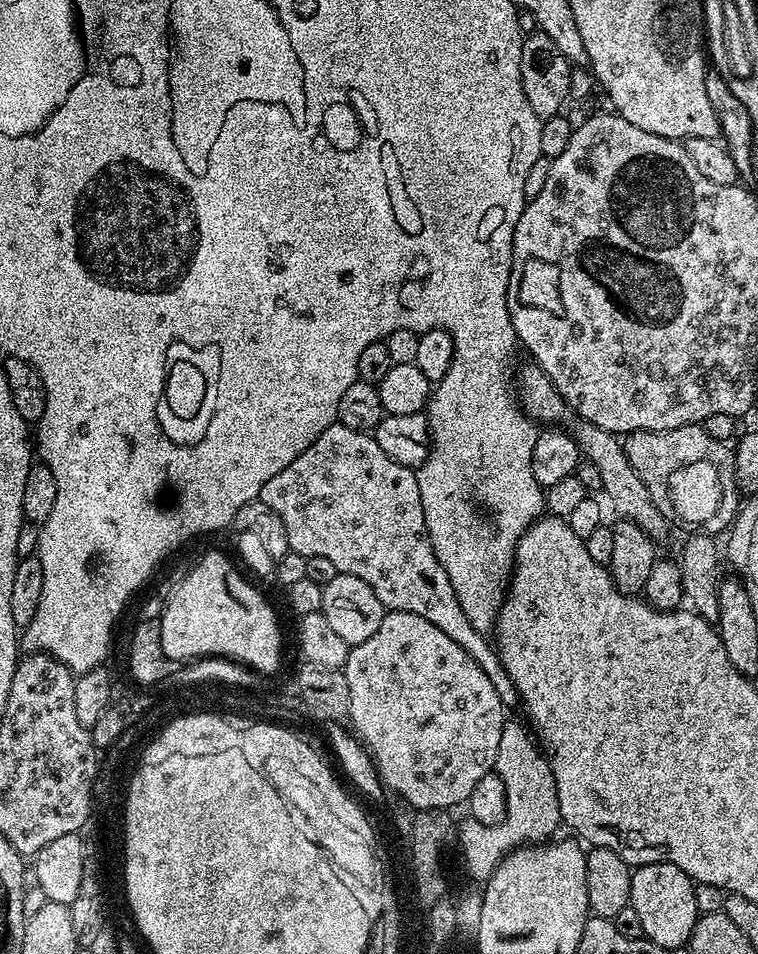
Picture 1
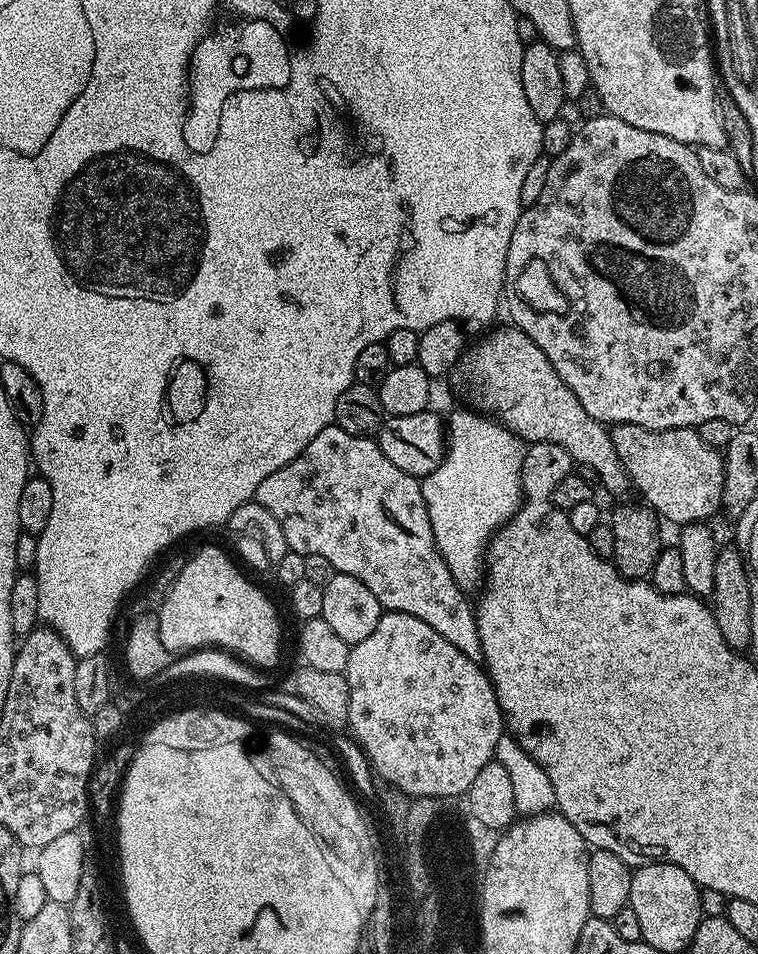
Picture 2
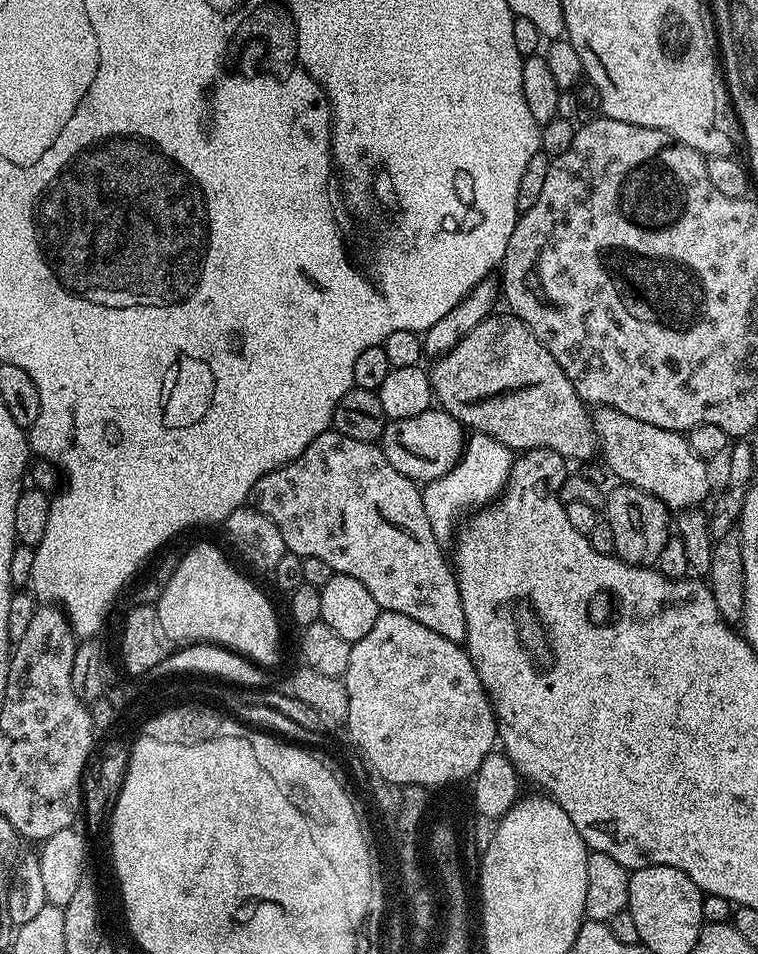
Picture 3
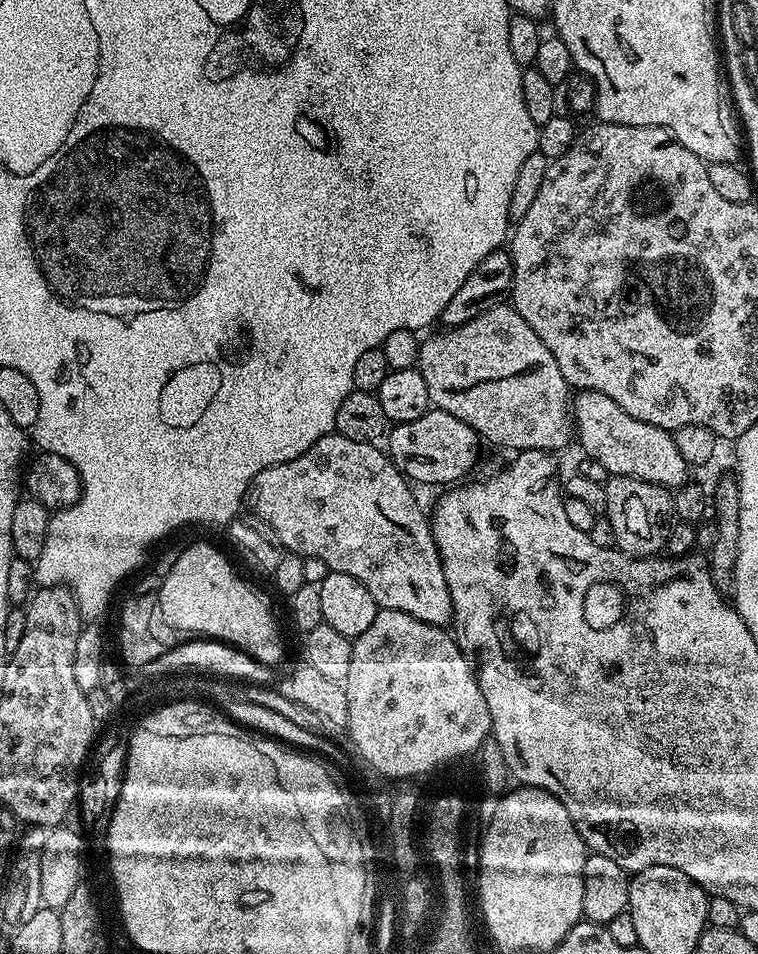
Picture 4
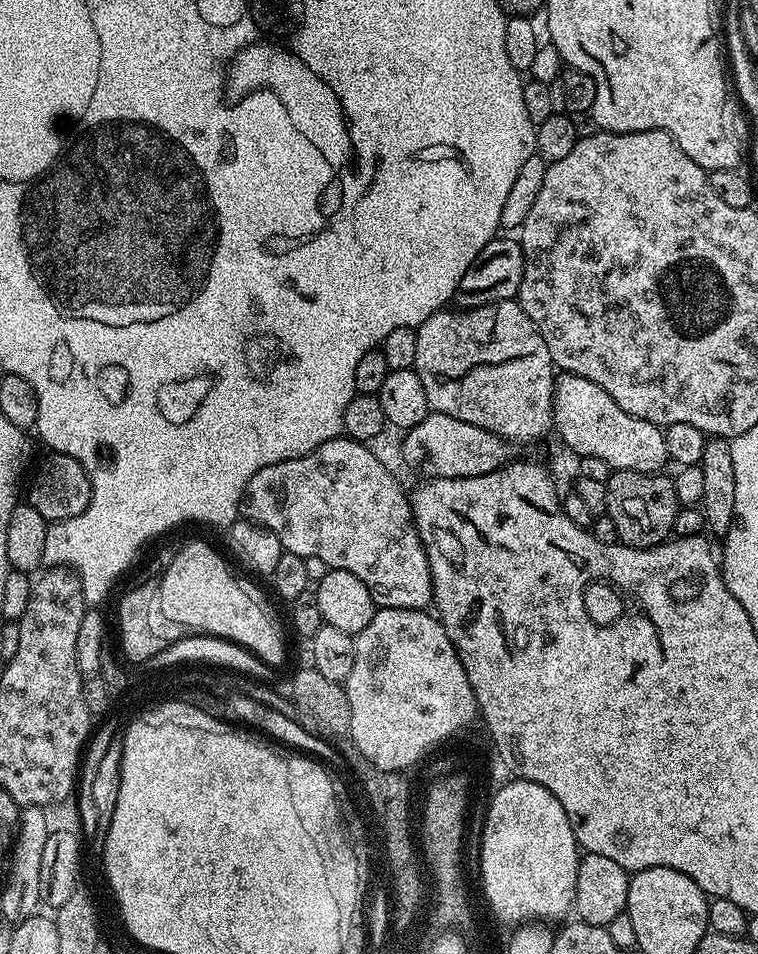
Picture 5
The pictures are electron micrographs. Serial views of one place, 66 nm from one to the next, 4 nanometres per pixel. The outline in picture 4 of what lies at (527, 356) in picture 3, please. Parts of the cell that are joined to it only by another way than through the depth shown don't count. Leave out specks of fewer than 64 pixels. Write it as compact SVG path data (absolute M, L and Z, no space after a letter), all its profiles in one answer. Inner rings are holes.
M507 303L478 314L470 322L457 328L440 330L437 336L425 339L420 345L418 367L426 378L426 390L432 404L454 418L462 418L480 436L481 441L497 444L500 448L512 448L516 452L526 450L557 450L564 448L574 436L574 421L570 415L570 385L564 381L554 354L546 350L546 342L534 334L530 322L522 318Z

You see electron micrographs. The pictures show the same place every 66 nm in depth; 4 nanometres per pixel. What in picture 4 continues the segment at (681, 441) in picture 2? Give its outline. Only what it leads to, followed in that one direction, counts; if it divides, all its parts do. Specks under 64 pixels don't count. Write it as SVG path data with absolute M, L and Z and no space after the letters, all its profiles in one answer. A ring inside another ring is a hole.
M583 390L575 393L570 404L570 415L574 421L575 439L580 439L584 447L583 455L589 460L602 462L609 474L654 482L669 490L681 489L689 483L690 465L686 458L682 458L676 437L669 429L626 414L626 410L622 410L614 398L606 398L606 394Z

